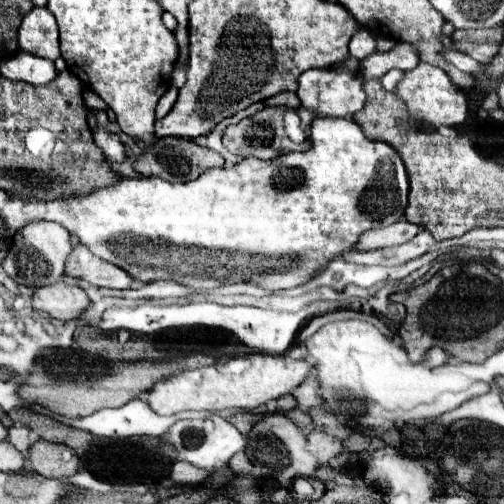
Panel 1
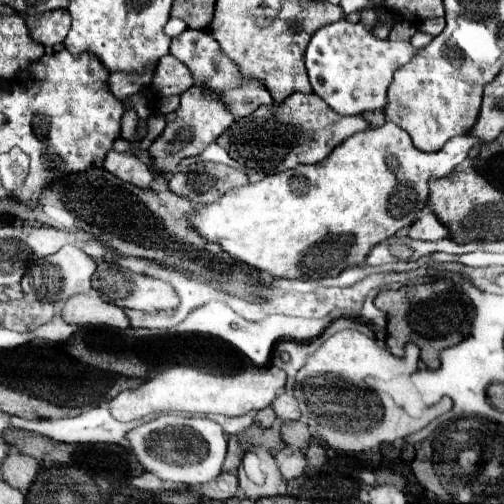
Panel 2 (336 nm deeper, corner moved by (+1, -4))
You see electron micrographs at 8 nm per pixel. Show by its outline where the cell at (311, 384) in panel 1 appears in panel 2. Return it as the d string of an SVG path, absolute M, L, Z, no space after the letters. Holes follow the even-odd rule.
M283 392L281 396L277 396L271 406L273 406L273 410L275 410L275 414L277 414L277 418L279 418L281 422L299 420L299 418L301 418L299 402L297 402L297 398L295 398L291 392Z

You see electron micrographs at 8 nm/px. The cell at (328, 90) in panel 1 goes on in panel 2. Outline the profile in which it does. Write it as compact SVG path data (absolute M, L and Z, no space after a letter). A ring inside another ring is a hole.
M341 20L313 34L305 52L305 62L313 92L337 114L357 116L367 110L373 112L385 108L393 72L411 62L415 54L417 50L411 42L377 40L361 22Z

